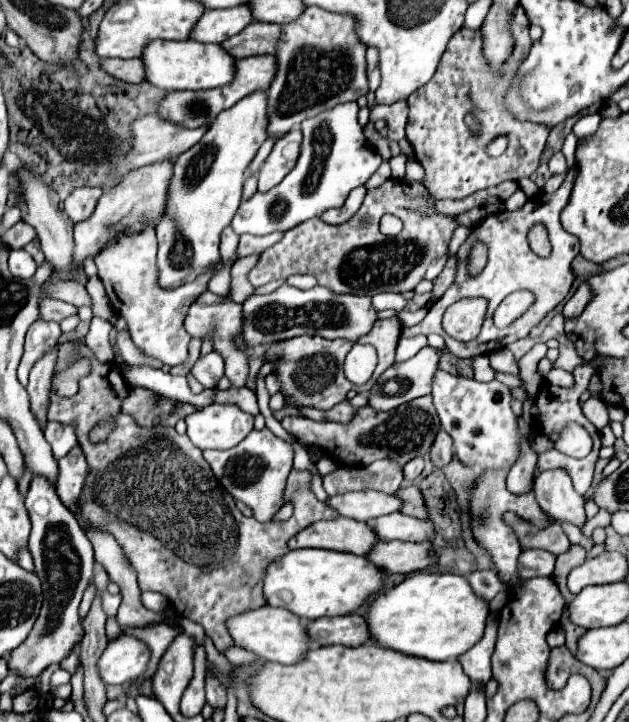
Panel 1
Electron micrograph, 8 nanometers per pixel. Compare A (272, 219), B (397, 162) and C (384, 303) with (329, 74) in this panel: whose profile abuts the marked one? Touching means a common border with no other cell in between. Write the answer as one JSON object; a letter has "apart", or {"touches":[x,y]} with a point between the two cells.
{"A":{"touches":[326,109]},"B":"apart","C":"apart"}

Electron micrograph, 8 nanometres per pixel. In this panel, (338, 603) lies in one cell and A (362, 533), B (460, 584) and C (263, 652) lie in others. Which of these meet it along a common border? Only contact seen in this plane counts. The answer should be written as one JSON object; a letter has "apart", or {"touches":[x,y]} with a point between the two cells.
{"A":{"touches":[328,549]},"B":{"touches":[376,594]},"C":{"touches":[287,610]}}

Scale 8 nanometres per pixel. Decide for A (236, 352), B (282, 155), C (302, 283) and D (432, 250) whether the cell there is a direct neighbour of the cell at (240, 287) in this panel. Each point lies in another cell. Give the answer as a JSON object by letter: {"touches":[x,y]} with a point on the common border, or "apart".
{"A":{"touches":[233,301]},"B":"apart","C":"apart","D":{"touches":[249,271]}}

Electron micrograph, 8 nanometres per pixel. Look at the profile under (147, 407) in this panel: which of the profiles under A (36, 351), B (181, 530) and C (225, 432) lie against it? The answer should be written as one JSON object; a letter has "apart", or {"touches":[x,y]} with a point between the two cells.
{"A":"apart","B":{"touches":[135,419]},"C":{"touches":[191,413]}}

